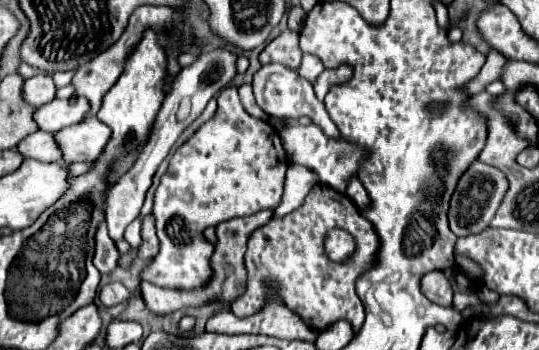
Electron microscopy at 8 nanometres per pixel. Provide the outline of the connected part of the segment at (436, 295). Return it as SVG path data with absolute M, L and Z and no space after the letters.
M440 270L426 272L426 276L420 278L420 290L428 300L440 306L452 306L452 286L444 272Z

